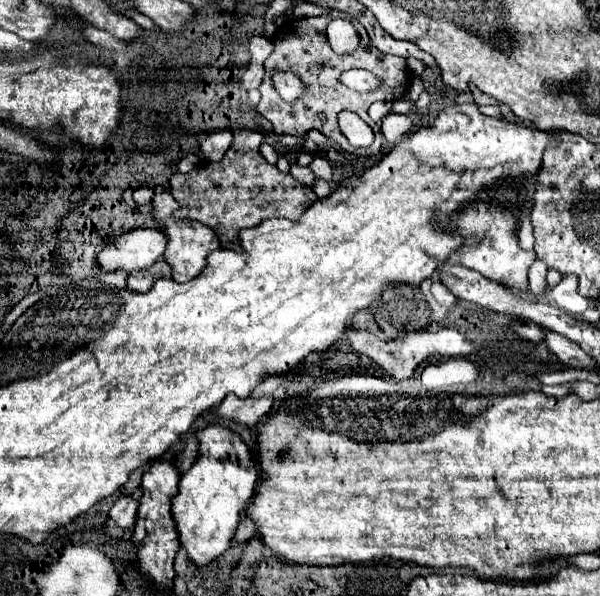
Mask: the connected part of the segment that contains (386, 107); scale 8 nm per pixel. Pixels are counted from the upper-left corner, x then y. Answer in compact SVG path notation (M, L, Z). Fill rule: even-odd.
M375 102L371 108L369 108L369 116L373 122L379 124L379 120L383 116L387 116L392 111L392 102Z

